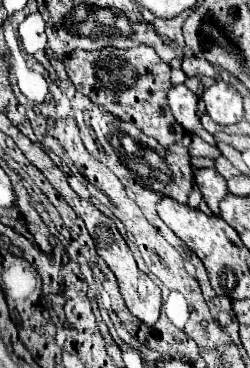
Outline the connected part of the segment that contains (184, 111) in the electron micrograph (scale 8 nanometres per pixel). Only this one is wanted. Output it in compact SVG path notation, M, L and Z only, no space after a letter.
M184 84L172 86L168 90L168 104L176 116L176 120L182 124L182 128L186 132L196 132L198 136L202 136L206 142L212 146L216 146L214 136L210 136L202 126L200 120L196 116L196 106L198 106L198 94L194 94L192 90L188 90Z

